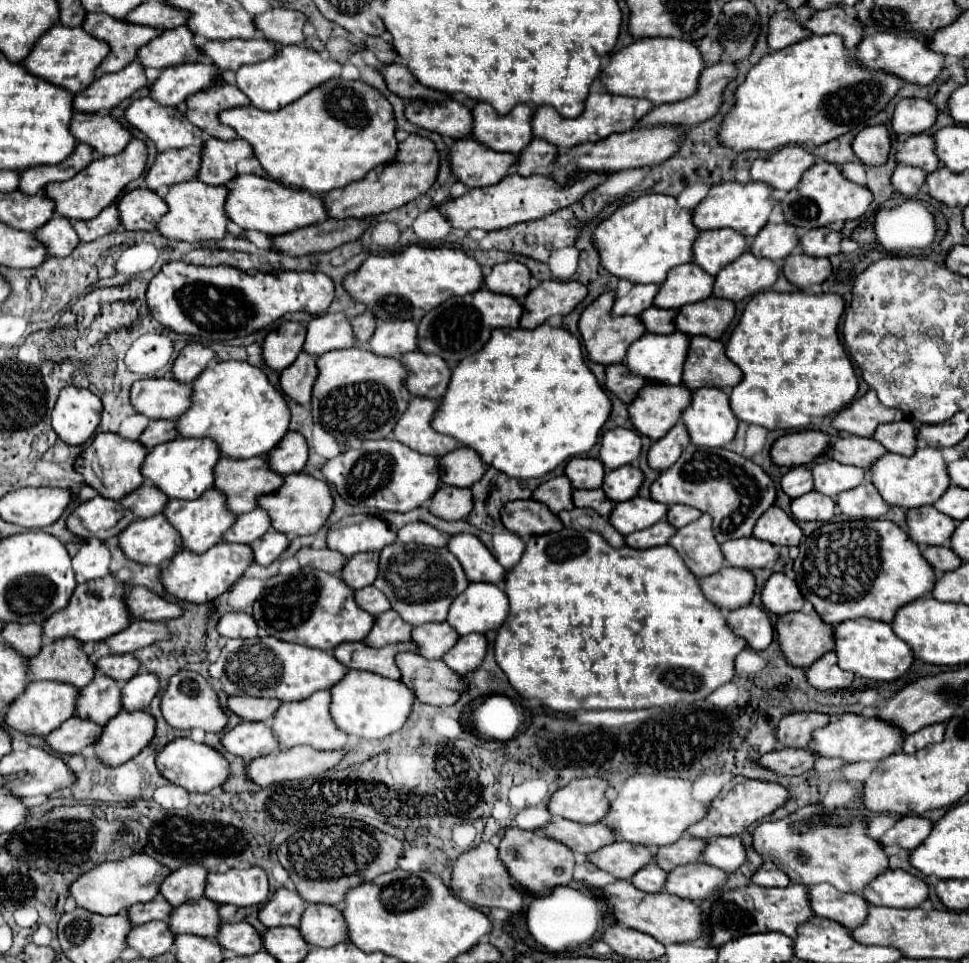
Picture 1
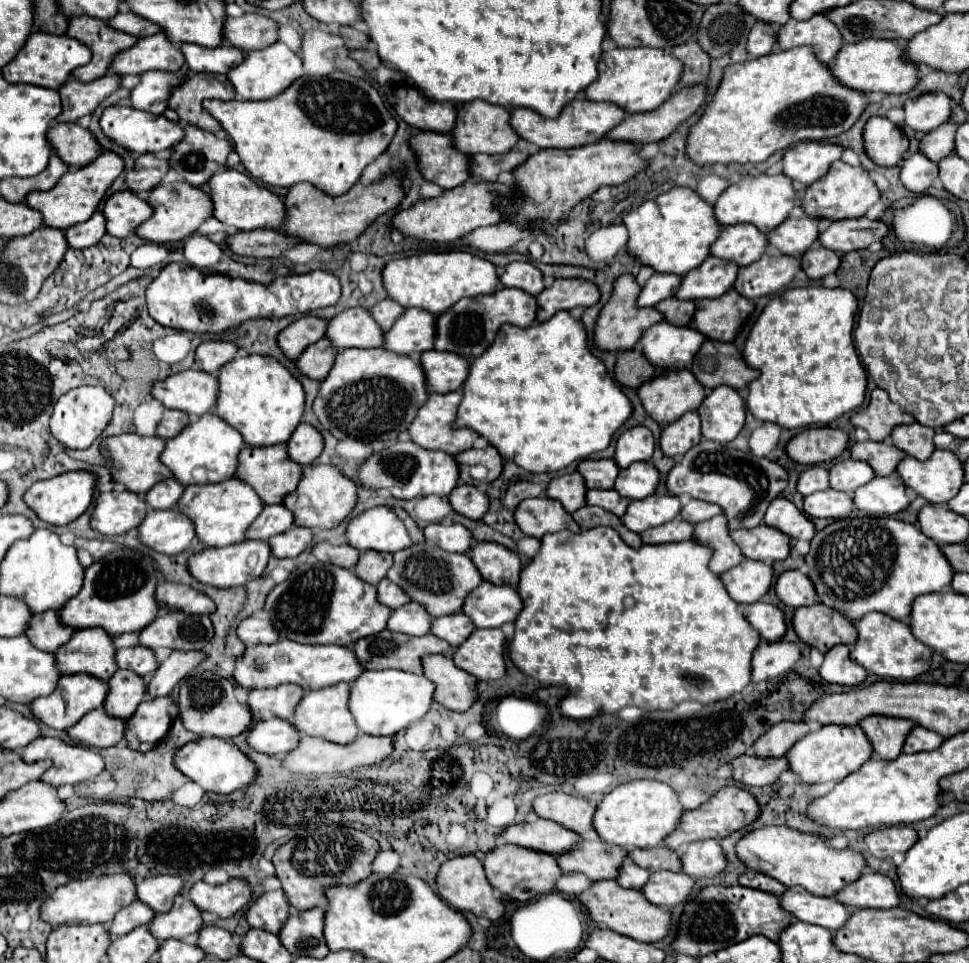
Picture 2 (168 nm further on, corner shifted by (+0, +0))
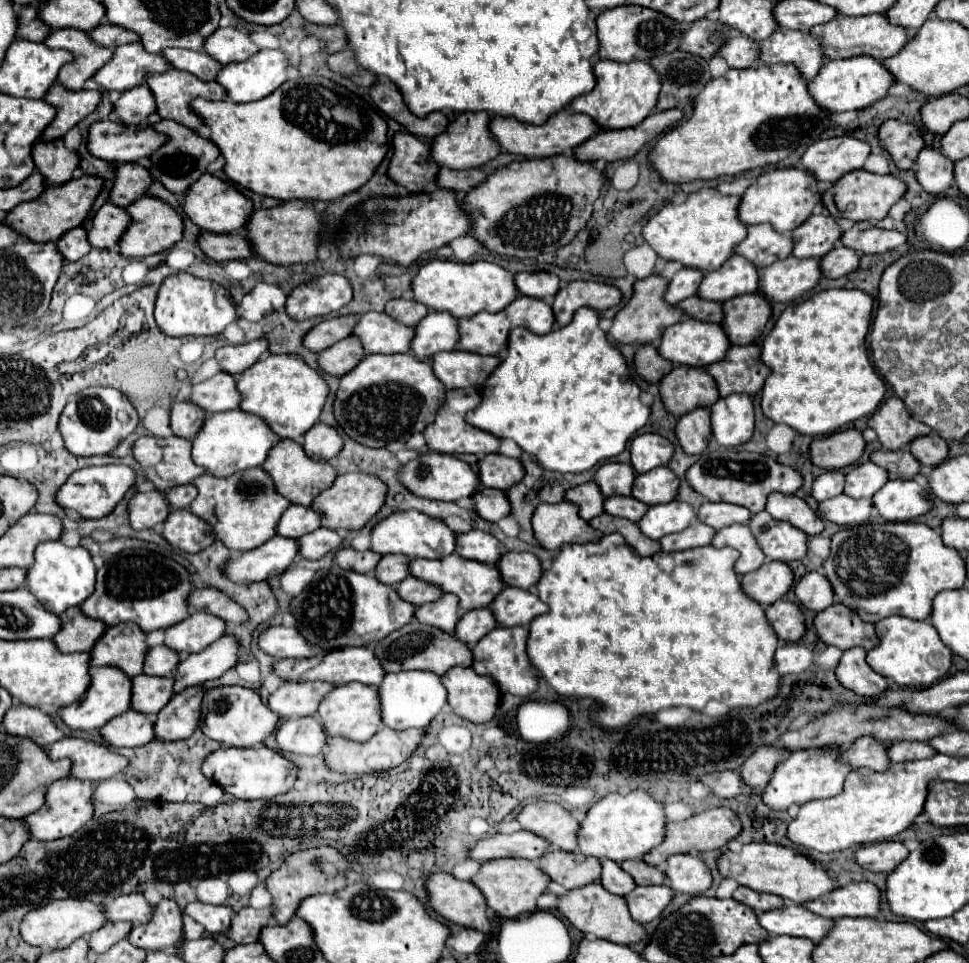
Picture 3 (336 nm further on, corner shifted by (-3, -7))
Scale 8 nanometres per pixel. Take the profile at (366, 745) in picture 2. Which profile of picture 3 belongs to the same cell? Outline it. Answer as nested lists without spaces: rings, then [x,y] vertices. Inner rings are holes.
[[[383,728],[369,742],[361,742],[361,744],[345,738],[329,738],[325,750],[325,766],[337,774],[371,774],[371,772],[385,772],[387,768],[391,770],[411,756],[411,752],[421,742],[423,732],[425,730],[415,730],[415,728],[405,732],[393,732],[391,728]]]

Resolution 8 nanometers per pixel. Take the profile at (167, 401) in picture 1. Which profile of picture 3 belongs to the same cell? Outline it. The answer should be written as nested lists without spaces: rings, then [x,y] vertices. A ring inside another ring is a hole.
[[[219,372],[191,388],[187,398],[191,404],[199,406],[205,414],[217,414],[235,410],[241,396],[237,396],[235,378],[227,376],[227,372]]]

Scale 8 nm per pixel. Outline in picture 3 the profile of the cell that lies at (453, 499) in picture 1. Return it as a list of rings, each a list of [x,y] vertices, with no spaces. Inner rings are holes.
[[[483,488],[477,490],[473,496],[475,502],[475,510],[483,520],[489,522],[499,522],[503,516],[509,514],[509,502],[505,500],[505,494],[501,490],[491,490],[491,488]]]

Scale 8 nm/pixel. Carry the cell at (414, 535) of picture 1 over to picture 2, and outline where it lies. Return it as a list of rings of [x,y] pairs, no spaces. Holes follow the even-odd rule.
[[[430,523],[428,527],[424,527],[424,535],[426,535],[426,541],[450,553],[468,553],[472,547],[472,533],[460,523],[454,523],[454,525]]]

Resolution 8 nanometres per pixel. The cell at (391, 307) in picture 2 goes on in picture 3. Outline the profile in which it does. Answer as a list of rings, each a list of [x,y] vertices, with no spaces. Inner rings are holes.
[[[405,298],[389,300],[385,304],[385,314],[391,316],[393,320],[399,320],[405,326],[415,326],[427,312],[429,308],[425,308],[423,304],[417,304],[415,300],[405,300]]]

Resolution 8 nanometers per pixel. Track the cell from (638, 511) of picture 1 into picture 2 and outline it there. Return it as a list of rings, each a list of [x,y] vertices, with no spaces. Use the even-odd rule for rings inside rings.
[[[650,495],[646,499],[632,501],[622,521],[630,531],[642,533],[650,527],[672,521],[674,517],[678,517],[680,509],[682,505],[676,495]]]

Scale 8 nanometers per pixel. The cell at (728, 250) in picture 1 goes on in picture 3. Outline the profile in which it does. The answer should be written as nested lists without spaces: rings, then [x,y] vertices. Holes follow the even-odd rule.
[[[769,224],[749,226],[747,238],[739,242],[733,252],[747,258],[753,266],[763,268],[791,254],[791,238],[775,232]]]

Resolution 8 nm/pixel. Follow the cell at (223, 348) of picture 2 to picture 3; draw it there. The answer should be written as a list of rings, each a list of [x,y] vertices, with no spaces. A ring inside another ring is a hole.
[[[253,340],[241,346],[223,346],[215,352],[215,358],[219,360],[223,372],[235,376],[255,364],[263,354],[267,354],[265,340]]]

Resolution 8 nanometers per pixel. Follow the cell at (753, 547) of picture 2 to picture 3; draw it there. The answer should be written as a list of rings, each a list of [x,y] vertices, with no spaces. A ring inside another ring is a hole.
[[[759,512],[757,516],[751,516],[749,530],[755,536],[761,552],[769,560],[779,562],[791,562],[801,560],[807,552],[807,536],[803,532],[797,532],[791,524],[773,520],[767,512]]]

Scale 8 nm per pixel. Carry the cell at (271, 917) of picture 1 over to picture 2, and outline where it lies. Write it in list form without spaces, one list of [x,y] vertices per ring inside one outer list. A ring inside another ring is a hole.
[[[282,889],[260,895],[248,909],[246,921],[254,929],[264,929],[268,933],[278,933],[282,923],[290,915],[290,905]]]

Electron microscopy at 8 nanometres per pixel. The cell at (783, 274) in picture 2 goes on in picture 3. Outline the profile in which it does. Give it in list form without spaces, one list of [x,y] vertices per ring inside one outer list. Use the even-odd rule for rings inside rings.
[[[787,256],[775,264],[759,270],[757,292],[765,296],[767,302],[793,302],[811,290],[821,278],[819,260],[815,258],[795,258]]]

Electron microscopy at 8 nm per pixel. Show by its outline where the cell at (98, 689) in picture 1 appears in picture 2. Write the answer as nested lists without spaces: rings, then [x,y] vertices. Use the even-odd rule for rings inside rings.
[[[126,669],[116,671],[108,685],[110,693],[106,697],[104,709],[114,717],[132,717],[136,707],[148,699],[146,681]]]

